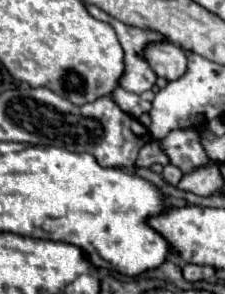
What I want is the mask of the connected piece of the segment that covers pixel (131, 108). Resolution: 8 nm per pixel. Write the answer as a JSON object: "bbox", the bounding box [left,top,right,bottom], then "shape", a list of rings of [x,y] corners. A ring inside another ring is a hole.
{"bbox":[111,86,151,118],"shape":[[[121,86],[115,88],[115,92],[111,94],[111,98],[119,104],[119,108],[121,108],[123,112],[127,112],[127,114],[131,114],[131,116],[135,116],[135,118],[139,118],[141,114],[145,114],[145,112],[151,110],[151,102],[141,100],[139,94],[127,92],[127,90],[121,88]]]}

